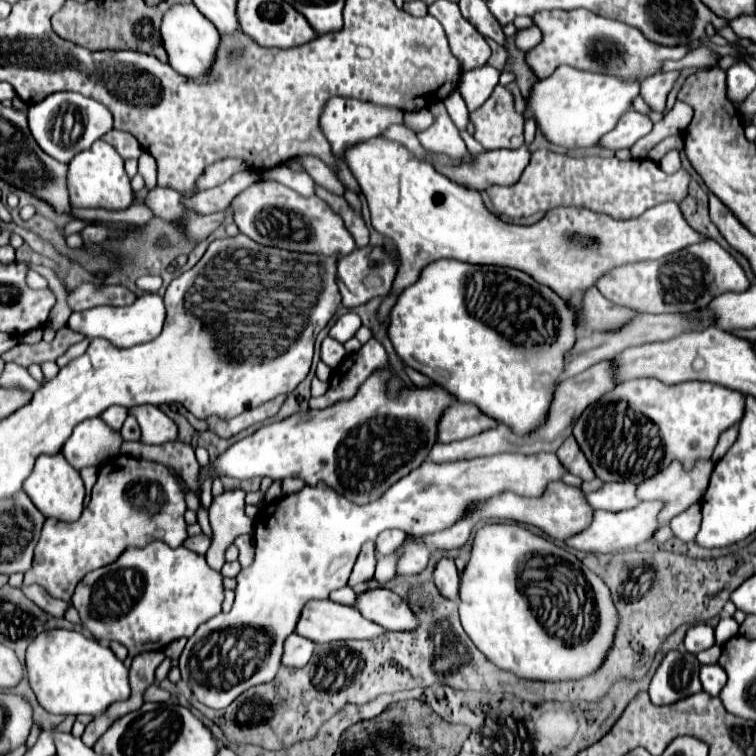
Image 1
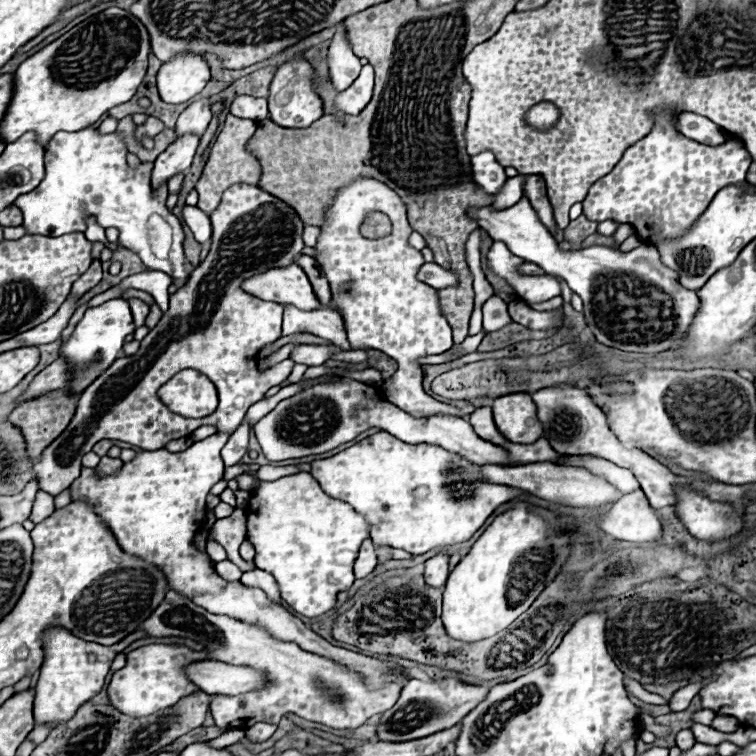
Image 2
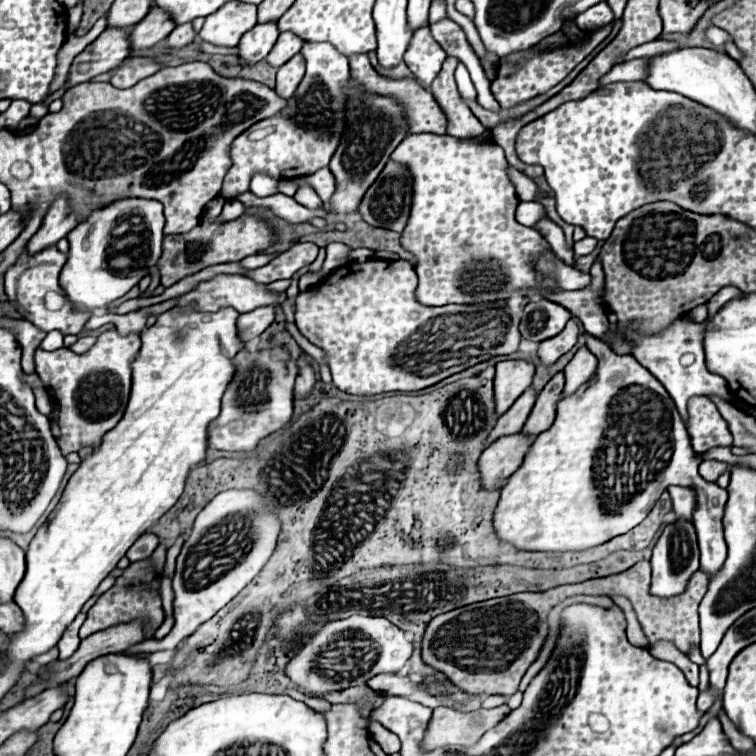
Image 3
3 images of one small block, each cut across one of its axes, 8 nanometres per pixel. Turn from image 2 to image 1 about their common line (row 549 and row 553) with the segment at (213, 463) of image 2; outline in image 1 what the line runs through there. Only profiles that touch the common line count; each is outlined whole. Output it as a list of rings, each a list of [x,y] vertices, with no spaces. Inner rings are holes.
[[[162,540],[148,542],[144,548],[136,546],[126,548],[116,562],[84,576],[72,596],[72,604],[80,614],[82,626],[88,628],[98,642],[116,640],[128,649],[128,657],[124,661],[126,667],[131,666],[134,656],[146,650],[164,650],[170,642],[182,636],[190,638],[202,622],[220,614],[222,600],[224,600],[222,574],[212,570],[206,564],[204,556],[184,546],[170,548]]]

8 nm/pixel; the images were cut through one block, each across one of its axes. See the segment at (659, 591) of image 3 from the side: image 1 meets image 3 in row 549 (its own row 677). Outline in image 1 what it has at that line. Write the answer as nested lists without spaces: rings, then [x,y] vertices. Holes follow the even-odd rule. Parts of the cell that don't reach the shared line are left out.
[[[684,650],[668,652],[650,682],[648,694],[652,704],[668,706],[700,692],[702,684],[698,680],[698,670],[700,662],[694,654]]]

